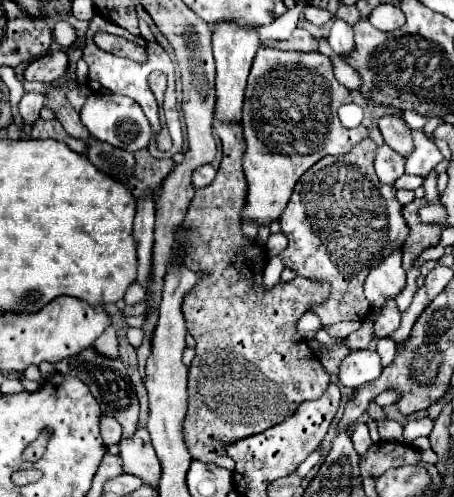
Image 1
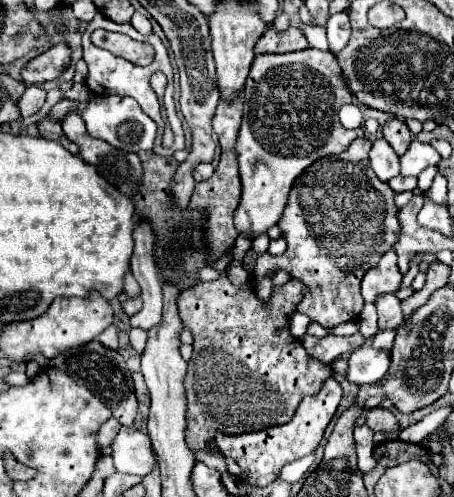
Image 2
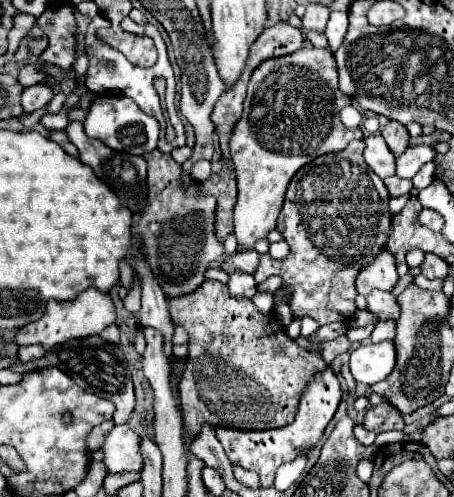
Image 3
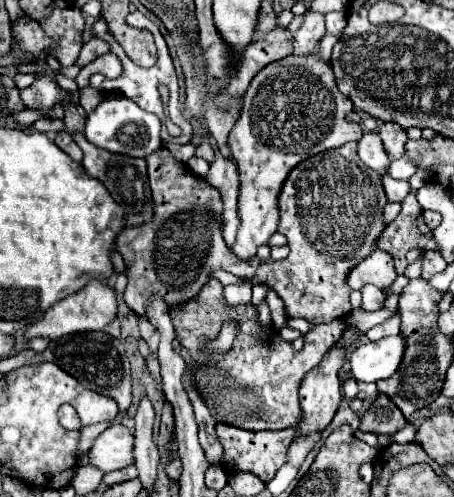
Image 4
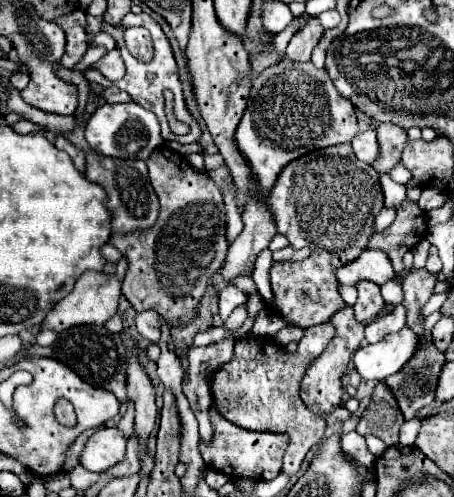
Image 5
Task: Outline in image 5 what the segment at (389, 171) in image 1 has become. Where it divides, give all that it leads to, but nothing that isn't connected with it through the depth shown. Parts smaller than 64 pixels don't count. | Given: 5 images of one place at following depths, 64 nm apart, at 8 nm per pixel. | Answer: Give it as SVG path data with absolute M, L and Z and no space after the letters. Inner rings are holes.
M366 130L366 132L358 132L352 138L352 150L356 154L358 160L372 164L372 160L378 156L378 142L376 142L376 132L374 130Z

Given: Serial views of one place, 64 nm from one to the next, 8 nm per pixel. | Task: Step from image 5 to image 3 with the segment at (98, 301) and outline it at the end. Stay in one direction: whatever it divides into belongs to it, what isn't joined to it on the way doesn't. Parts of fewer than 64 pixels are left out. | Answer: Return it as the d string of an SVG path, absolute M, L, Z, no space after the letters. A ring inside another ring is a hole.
M88 288L88 290L80 292L80 296L68 300L68 302L52 300L48 304L44 316L40 320L28 324L26 328L20 328L14 340L20 346L42 344L46 350L50 350L52 346L64 344L64 342L74 340L74 338L84 338L84 336L100 334L106 326L114 324L114 320L116 320L116 308L114 308L114 302L112 302L110 294L104 294L98 288Z

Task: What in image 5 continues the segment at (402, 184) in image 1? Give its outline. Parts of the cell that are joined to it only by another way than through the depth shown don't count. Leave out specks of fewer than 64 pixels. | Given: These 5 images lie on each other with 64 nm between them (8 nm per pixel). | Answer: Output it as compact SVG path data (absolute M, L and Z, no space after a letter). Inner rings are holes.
M382 174L380 182L382 182L382 192L384 192L384 206L398 208L398 204L406 198L406 186L392 182L388 174Z

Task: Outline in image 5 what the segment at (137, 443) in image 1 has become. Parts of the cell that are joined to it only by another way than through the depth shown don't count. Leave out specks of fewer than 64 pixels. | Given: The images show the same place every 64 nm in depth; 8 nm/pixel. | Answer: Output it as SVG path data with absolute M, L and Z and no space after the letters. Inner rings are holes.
M102 428L94 432L80 452L80 464L90 472L104 472L124 458L126 436L116 428Z

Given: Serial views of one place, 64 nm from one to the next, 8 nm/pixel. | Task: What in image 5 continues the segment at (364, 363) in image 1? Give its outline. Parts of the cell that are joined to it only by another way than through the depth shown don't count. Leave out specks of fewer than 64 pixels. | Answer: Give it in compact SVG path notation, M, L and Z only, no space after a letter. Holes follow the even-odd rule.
M404 326L376 344L358 348L352 362L364 380L384 380L404 368L404 364L416 354L418 346L416 332Z

